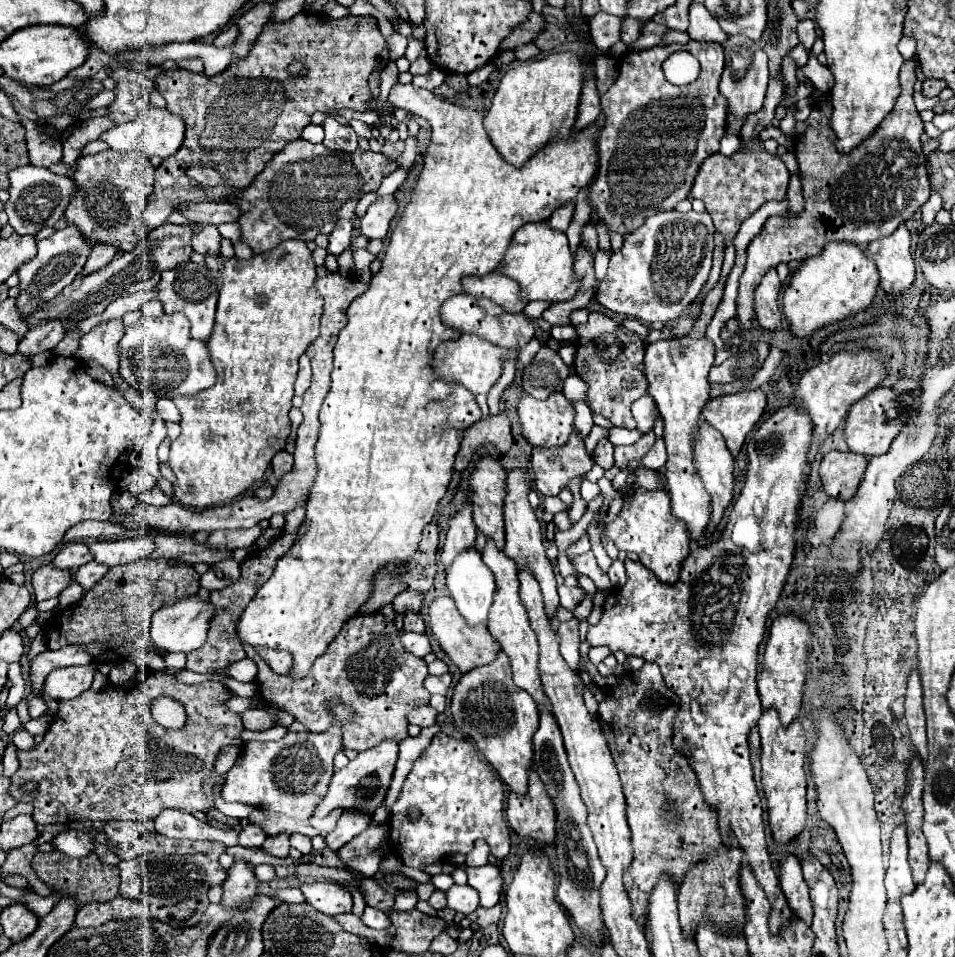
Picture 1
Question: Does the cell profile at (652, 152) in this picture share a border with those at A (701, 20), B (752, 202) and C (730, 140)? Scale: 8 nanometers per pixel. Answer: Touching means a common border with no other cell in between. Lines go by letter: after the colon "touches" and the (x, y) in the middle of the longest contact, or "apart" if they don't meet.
A: touches (706, 41)
B: touches (700, 168)
C: touches (720, 139)

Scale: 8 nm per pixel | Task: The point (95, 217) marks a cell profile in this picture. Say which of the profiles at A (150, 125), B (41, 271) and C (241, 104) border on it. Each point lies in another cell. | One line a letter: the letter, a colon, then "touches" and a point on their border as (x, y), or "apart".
A: touches (130, 152)
B: touches (82, 233)
C: touches (152, 185)

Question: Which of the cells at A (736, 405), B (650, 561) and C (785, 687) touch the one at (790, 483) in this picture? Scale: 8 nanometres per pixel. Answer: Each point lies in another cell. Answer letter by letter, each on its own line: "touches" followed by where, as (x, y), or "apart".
A: touches (748, 436)
B: touches (664, 581)
C: touches (758, 693)

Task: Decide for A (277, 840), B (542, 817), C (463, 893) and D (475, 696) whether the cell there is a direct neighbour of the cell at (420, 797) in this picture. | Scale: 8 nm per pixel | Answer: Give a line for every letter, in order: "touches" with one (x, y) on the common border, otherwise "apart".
A: apart
B: touches (505, 813)
C: apart
D: touches (487, 761)

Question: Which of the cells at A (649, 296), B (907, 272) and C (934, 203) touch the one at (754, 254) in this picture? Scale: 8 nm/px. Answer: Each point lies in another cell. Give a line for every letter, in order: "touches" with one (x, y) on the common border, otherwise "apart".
A: apart
B: touches (885, 236)
C: touches (927, 200)

